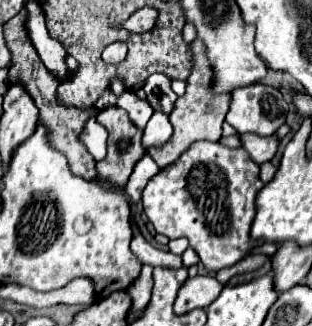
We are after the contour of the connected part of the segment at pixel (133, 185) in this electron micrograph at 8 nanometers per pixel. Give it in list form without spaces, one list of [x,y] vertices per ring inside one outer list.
[[[146,154],[146,156],[136,164],[136,168],[134,168],[134,172],[132,172],[132,176],[130,176],[130,180],[128,180],[126,188],[124,188],[124,192],[126,192],[128,198],[130,198],[130,202],[140,202],[142,188],[144,188],[144,186],[148,184],[148,180],[150,180],[152,176],[156,176],[158,172],[160,172],[158,164]]]

